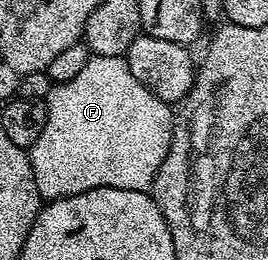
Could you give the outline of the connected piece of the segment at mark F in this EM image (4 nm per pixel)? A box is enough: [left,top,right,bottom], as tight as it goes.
[28,55,174,201]

